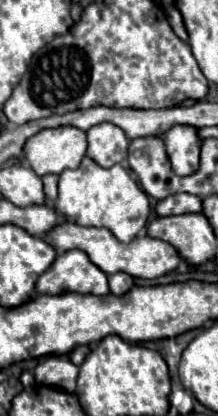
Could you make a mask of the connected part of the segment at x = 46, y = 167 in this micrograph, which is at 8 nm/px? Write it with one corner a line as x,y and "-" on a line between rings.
76,126
44,128
24,146
24,156
38,176
60,174
66,168
80,166
86,156
86,132

